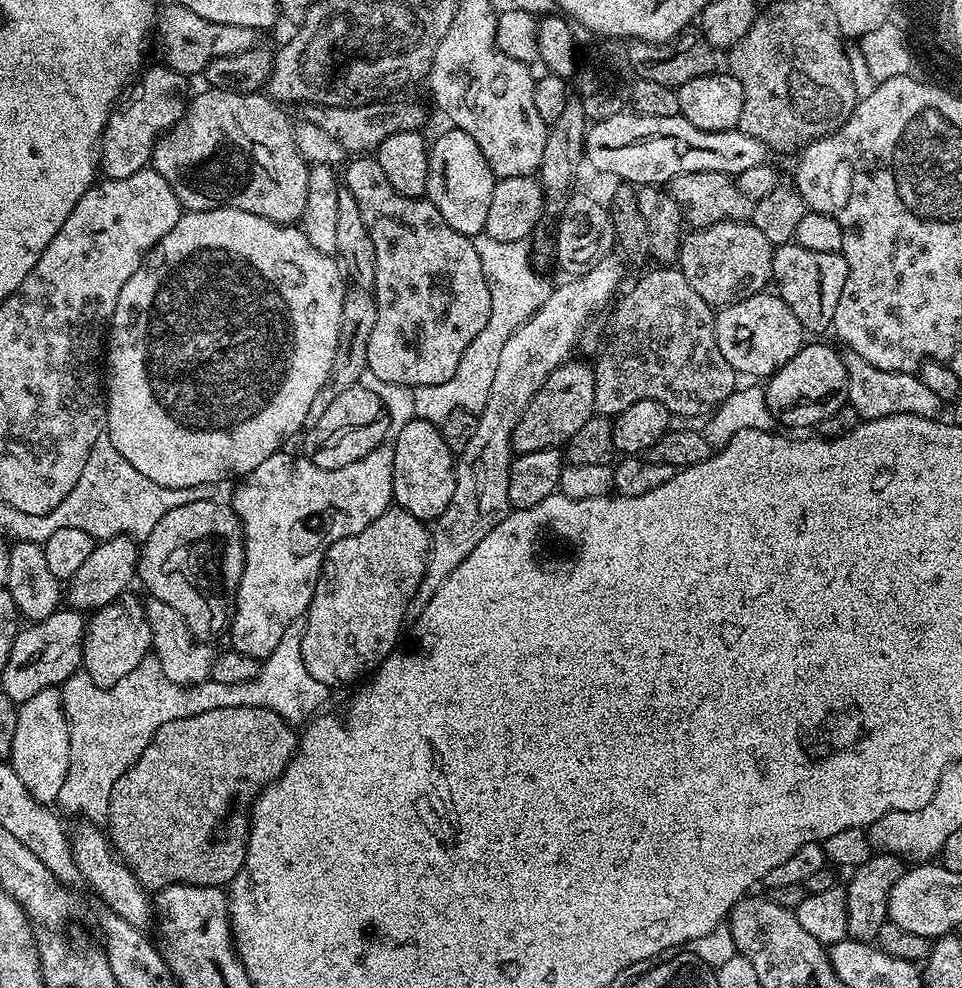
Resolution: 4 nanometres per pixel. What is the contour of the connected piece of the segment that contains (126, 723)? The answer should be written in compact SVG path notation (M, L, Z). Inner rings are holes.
M148 655L122 682L112 688L99 688L87 672L77 670L62 685L64 713L70 730L70 766L66 782L62 782L59 807L77 812L85 821L100 822L110 810L110 794L114 782L146 750L154 734L166 722L190 718L206 710L224 708L229 702L239 702L247 708L265 708L289 722L307 721L325 707L320 696L260 696L260 688L251 684L217 684L205 682L199 686L185 686L170 682L162 672L155 655Z

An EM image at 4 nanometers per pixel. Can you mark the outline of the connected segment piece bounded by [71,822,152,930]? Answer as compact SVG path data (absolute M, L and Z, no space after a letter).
M88 822L82 826L83 828L77 830L76 836L74 832L71 841L74 862L85 883L102 896L105 907L136 928L145 929L146 925L152 922L152 898L148 890L142 887L124 861L116 855L107 835L101 829L100 832L96 829L99 827Z

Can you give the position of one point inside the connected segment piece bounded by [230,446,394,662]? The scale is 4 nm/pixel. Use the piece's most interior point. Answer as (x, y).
(291, 511)

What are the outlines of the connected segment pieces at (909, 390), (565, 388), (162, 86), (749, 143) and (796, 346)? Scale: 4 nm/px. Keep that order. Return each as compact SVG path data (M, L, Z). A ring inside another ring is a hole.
M845 351L843 357L848 375L846 404L849 409L852 407L860 415L861 421L877 420L898 414L927 416L929 418L936 418L941 415L942 401L938 398L938 394L933 394L920 381L919 375L910 372L878 370L878 366L870 366L870 362L866 362L866 358L858 358L858 354L849 351Z
M565 362L557 366L546 378L546 382L530 398L530 406L522 410L522 418L518 426L514 426L512 435L512 451L533 452L534 450L563 449L568 440L582 429L596 410L594 406L594 386L596 373L584 364Z
M167 66L159 67L145 67L135 83L127 89L123 99L108 114L108 124L104 127L98 149L98 168L109 180L130 178L130 174L145 171L156 149L157 140L184 116L185 73L175 72Z
M621 110L614 118L595 121L584 138L584 155L589 165L592 163L598 171L605 172L608 176L617 176L617 181L627 182L633 186L646 184L664 186L683 172L717 172L735 178L740 176L742 170L750 170L750 166L758 162L756 151L758 145L753 136L735 128L725 132L698 130L698 126L686 122L686 118L681 115L650 118L638 116L631 110Z
M768 290L721 307L715 317L718 350L722 350L722 358L730 362L737 374L767 378L786 366L806 343L806 329L794 318L794 310L786 306L781 296Z

